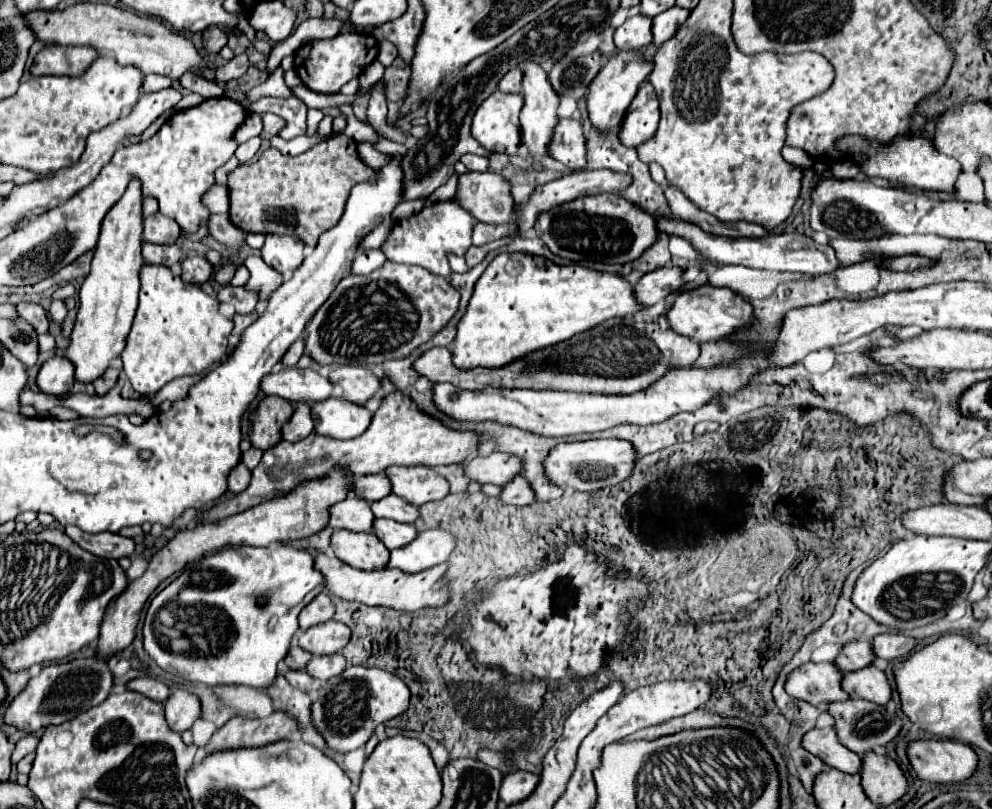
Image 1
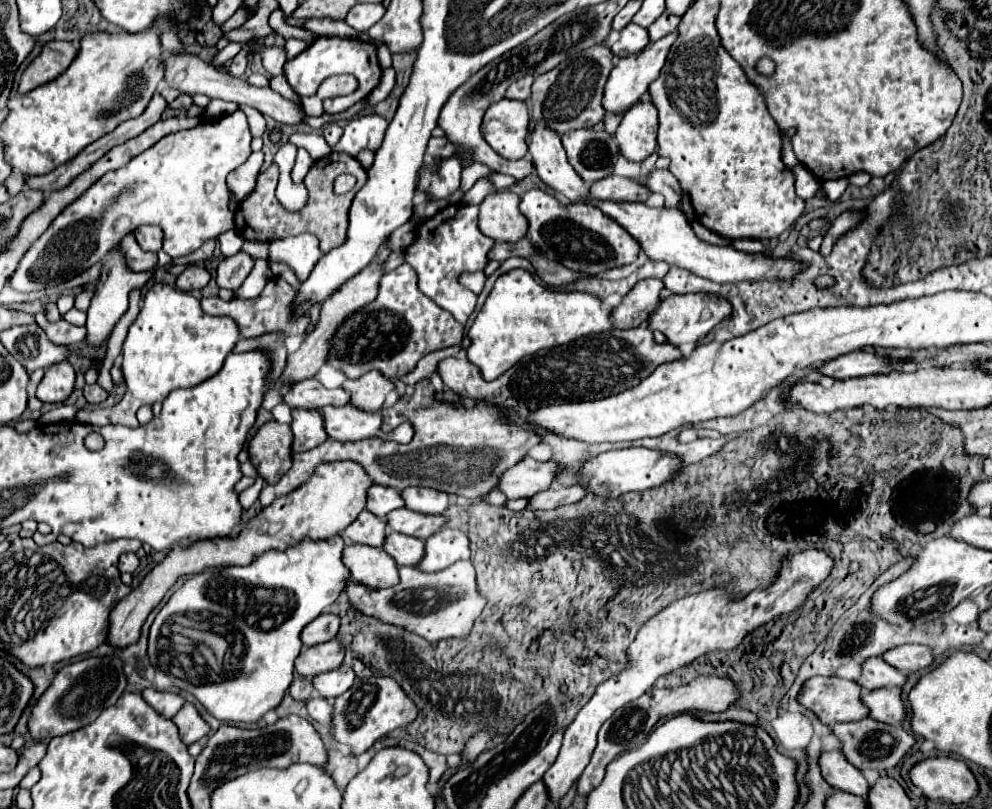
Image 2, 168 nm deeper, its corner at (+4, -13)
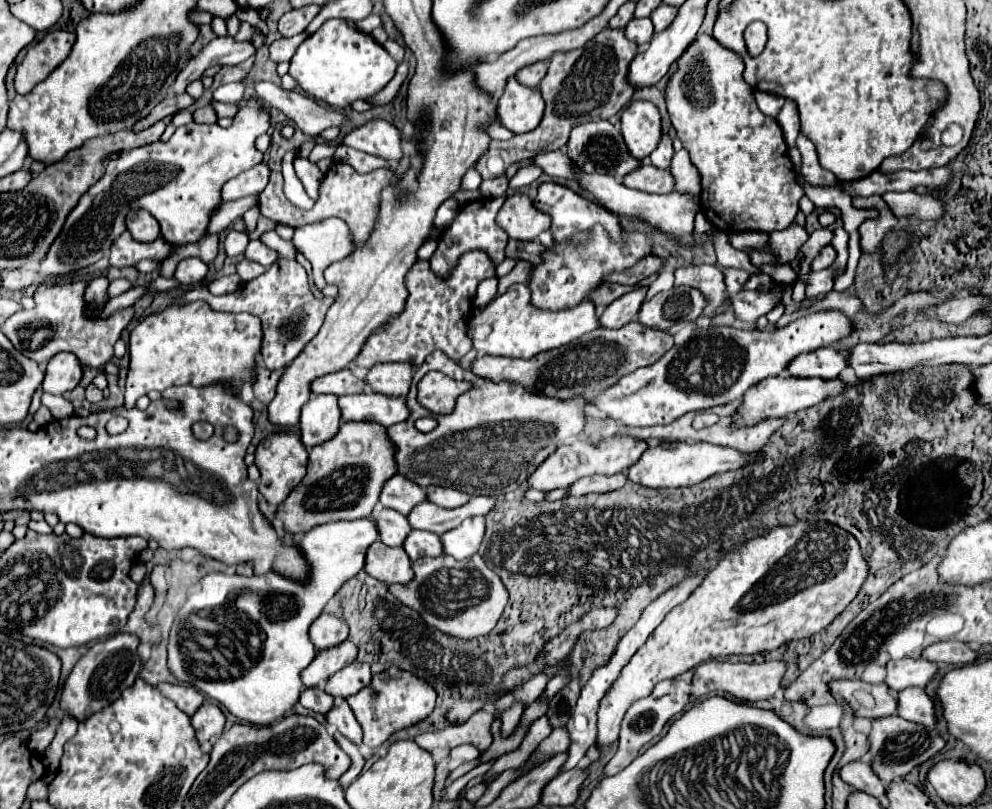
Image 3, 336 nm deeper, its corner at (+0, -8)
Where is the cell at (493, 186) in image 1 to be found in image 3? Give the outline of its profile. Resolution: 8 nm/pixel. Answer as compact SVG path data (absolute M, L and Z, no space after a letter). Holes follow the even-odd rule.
M526 194L506 196L502 204L496 224L516 240L534 240L540 232L550 228L550 218L534 208L532 200Z

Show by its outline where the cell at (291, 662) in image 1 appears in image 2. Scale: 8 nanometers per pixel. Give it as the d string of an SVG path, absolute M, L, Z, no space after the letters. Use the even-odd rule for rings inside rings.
M296 677L290 685L290 695L302 703L306 703L308 699L312 699L316 693L314 693L314 687L312 687L312 679L304 679L304 677Z

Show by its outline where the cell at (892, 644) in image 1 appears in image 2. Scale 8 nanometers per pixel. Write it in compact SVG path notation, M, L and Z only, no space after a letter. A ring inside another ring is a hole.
M902 645L886 651L882 659L892 667L910 673L910 671L920 671L930 667L934 663L934 653L926 645Z

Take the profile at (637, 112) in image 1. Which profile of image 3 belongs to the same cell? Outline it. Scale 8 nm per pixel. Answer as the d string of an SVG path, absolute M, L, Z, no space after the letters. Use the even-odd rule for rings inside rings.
M632 102L624 112L622 112L622 138L628 146L628 152L636 160L648 158L660 138L662 138L662 122L660 122L660 112L652 102Z

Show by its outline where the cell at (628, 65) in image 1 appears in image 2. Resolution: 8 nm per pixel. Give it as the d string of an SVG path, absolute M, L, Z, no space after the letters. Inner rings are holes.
M672 31L670 35L662 37L660 41L654 41L650 43L646 49L634 53L634 55L628 55L628 57L622 57L618 61L618 65L612 69L610 73L610 79L606 83L606 89L604 89L604 99L602 99L602 105L606 111L610 113L624 113L628 111L632 105L636 105L640 101L640 97L648 91L648 85L658 79L660 75L660 69L664 67L666 63L666 57L668 57L668 51L672 47L672 43L678 39L678 31Z

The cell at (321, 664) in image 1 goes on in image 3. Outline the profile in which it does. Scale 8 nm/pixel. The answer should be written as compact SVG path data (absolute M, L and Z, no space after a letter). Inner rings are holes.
M356 660L328 678L326 692L330 692L334 698L348 698L348 694L356 694L368 684L370 684L370 666Z

